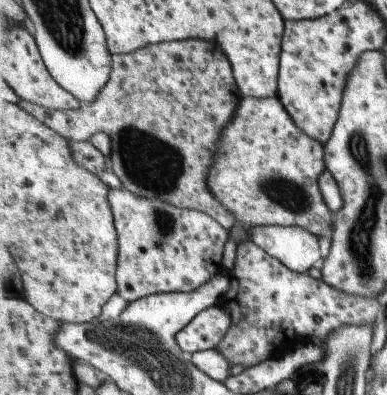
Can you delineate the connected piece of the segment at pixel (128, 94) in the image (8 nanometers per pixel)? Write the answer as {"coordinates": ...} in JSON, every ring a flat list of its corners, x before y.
{"coordinates":[[197,39,163,41,126,55,114,55,110,81,98,100,77,110,54,111,21,99,18,104,29,114,62,134,68,141,90,141,113,160,112,171,129,193,158,199,182,209,203,211,232,230,237,222,208,187,210,166,218,153,218,142,226,124,234,119,243,98,234,67,215,43]]}

